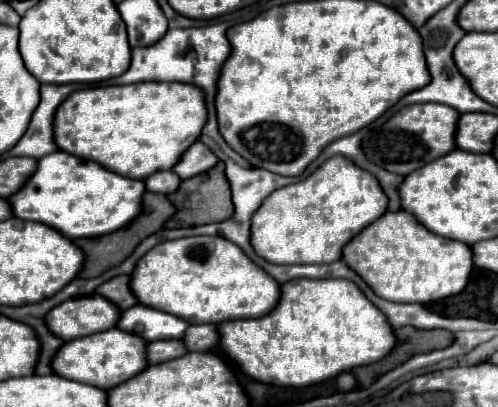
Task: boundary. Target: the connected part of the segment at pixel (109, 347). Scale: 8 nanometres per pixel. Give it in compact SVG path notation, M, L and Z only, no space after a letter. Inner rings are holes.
M110 328L86 338L76 338L70 342L64 342L60 350L56 350L56 356L50 362L54 374L78 382L86 382L90 386L98 388L112 388L120 382L126 382L128 378L136 376L146 368L146 342L130 332L122 332L118 328Z

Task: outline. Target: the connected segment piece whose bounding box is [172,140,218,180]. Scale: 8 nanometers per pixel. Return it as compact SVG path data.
M196 140L184 154L182 158L178 160L176 166L172 166L174 174L180 176L180 180L186 180L186 178L192 178L200 172L206 172L208 168L212 168L214 164L218 162L218 158L200 142Z

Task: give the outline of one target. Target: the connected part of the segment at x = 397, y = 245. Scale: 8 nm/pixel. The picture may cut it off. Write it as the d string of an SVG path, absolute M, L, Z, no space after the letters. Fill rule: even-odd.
M404 210L386 212L370 226L362 228L356 238L342 248L342 260L380 298L418 304L436 302L462 292L474 266L470 246L428 232Z

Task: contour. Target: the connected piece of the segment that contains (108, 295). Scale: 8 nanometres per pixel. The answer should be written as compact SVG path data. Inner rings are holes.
M116 276L116 278L106 280L96 292L102 294L106 300L112 300L114 304L118 304L120 310L126 310L126 308L130 308L130 306L134 306L138 302L134 298L128 282L130 282L128 276Z

